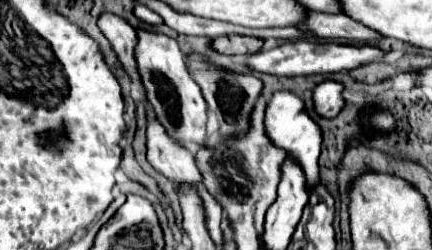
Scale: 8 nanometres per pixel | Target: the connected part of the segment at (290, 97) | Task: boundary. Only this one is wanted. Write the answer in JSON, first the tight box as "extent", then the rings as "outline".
{"extent":[264,91,322,189],"outline":[[[276,91],[268,103],[264,125],[266,125],[266,135],[272,139],[272,143],[280,145],[282,149],[286,149],[288,155],[298,159],[298,163],[302,165],[302,169],[306,173],[308,189],[312,185],[316,185],[316,181],[320,177],[318,175],[318,157],[320,157],[320,149],[322,149],[322,129],[306,113],[304,99],[300,95],[296,95],[294,91]]]}

